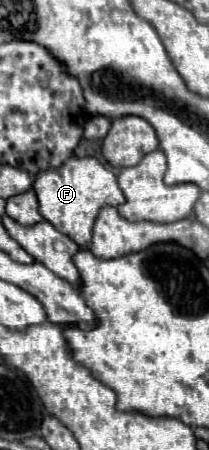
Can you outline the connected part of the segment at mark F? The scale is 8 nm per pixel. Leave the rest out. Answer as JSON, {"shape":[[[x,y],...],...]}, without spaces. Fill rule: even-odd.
{"shape":[[[69,157],[59,169],[43,171],[35,175],[33,189],[39,199],[39,211],[45,221],[53,223],[57,231],[69,235],[79,247],[91,243],[95,219],[103,207],[119,207],[125,203],[125,195],[117,185],[115,173],[95,157]]]}

